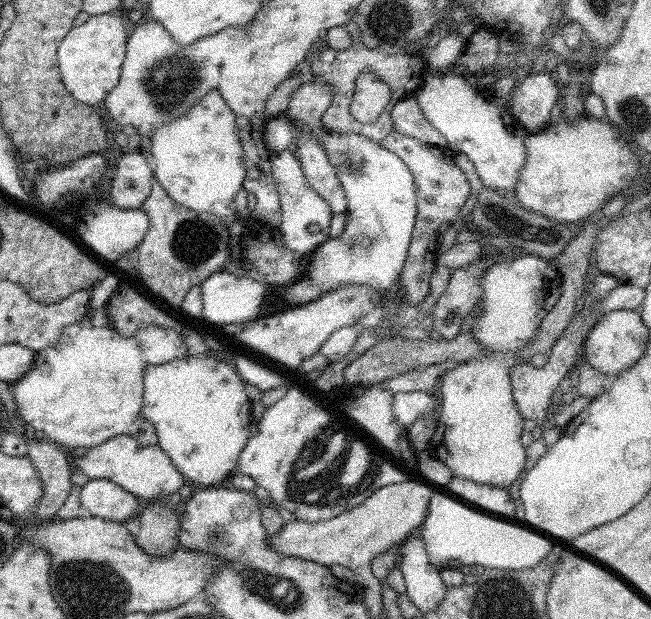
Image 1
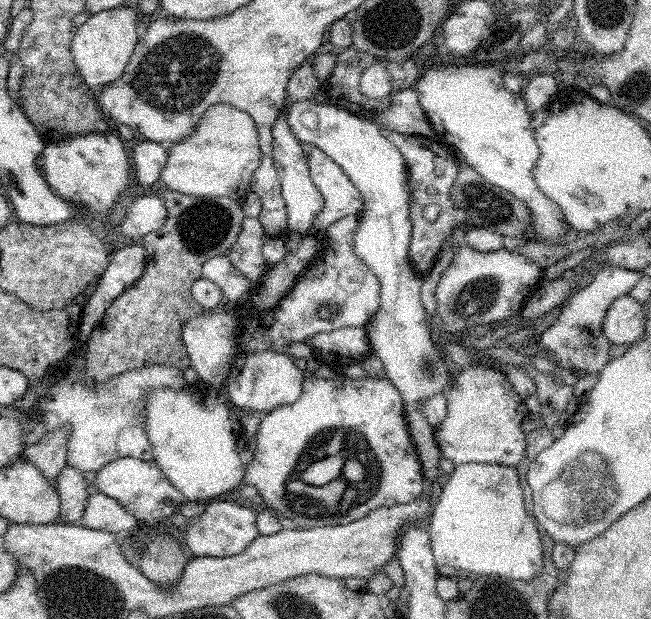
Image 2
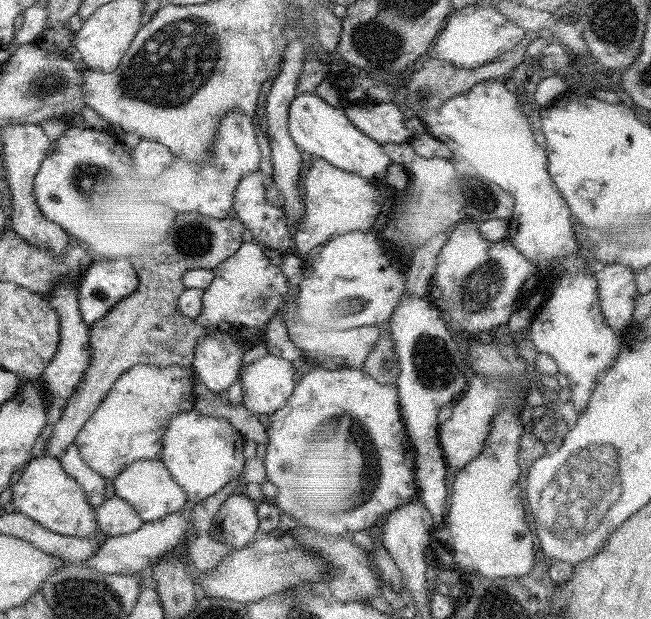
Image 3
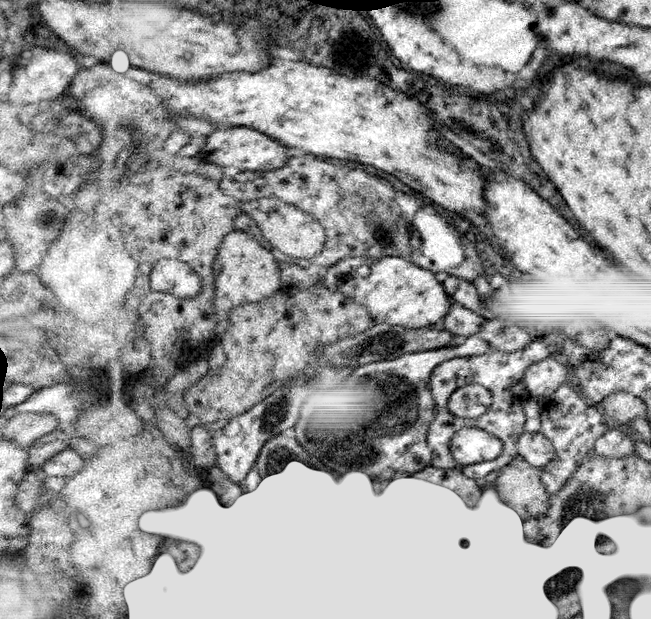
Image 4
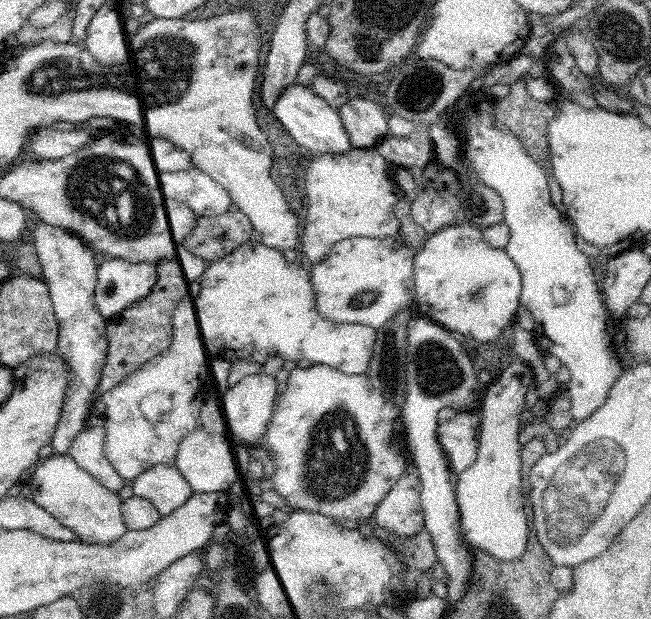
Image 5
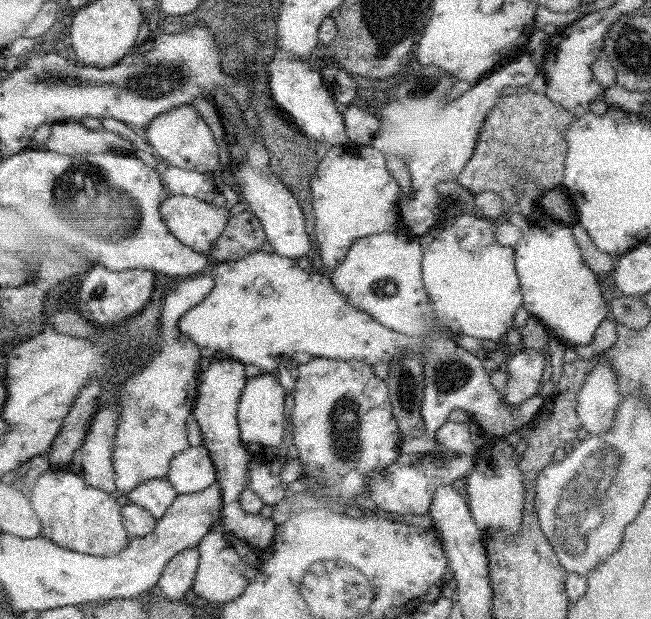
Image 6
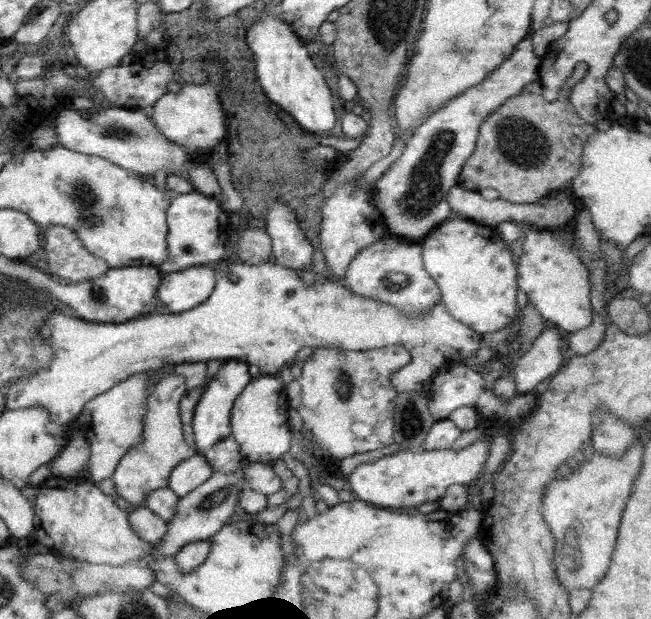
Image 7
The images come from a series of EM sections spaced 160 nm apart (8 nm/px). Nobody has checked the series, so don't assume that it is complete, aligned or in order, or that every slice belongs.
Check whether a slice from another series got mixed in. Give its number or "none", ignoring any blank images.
4

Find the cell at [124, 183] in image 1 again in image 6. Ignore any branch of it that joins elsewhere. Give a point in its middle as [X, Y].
[181, 136]

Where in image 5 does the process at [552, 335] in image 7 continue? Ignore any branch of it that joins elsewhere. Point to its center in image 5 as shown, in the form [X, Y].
[489, 495]

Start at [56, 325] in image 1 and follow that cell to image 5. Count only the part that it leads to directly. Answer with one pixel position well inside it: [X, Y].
[21, 325]

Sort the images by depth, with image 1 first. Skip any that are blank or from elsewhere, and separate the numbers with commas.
1, 2, 3, 5, 6, 7

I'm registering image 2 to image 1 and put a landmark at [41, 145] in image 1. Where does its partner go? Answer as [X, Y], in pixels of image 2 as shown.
[52, 135]

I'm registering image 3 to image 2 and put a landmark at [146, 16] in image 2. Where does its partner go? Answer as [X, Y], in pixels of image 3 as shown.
[146, 7]

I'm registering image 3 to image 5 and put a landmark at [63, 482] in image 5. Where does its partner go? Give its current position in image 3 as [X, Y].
[55, 488]

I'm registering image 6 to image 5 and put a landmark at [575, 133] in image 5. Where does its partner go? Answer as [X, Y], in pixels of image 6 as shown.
[579, 132]

